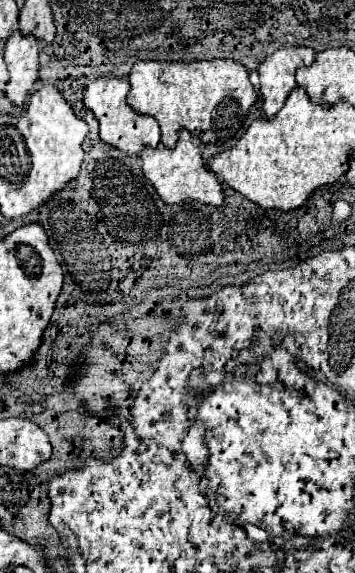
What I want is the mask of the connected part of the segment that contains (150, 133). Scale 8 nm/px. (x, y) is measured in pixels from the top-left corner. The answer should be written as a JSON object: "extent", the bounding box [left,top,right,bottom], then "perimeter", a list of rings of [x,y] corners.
{"extent":[83,76,161,156],"perimeter":[[[101,76],[101,78],[95,78],[91,84],[87,84],[83,104],[99,120],[99,134],[101,134],[103,142],[117,146],[119,150],[123,150],[129,156],[139,156],[139,152],[143,150],[145,144],[149,144],[149,146],[159,144],[161,132],[159,132],[159,126],[157,126],[155,118],[139,114],[127,104],[127,92],[129,92],[127,78]]]}

